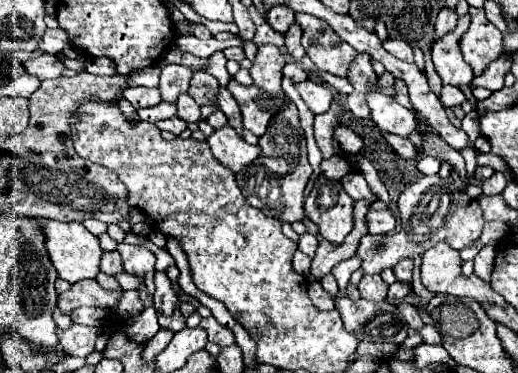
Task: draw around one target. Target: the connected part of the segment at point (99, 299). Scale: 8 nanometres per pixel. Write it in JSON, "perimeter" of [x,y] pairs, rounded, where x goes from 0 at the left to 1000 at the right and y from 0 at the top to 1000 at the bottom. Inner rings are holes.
{"perimeter":[[[160,748],[141,759],[133,780],[114,786],[110,812],[125,845],[137,845],[149,823],[160,823],[160,818],[195,823],[218,845],[226,812],[234,807],[234,791],[237,791],[237,775],[210,780],[210,775],[199,775],[183,748]]]}

